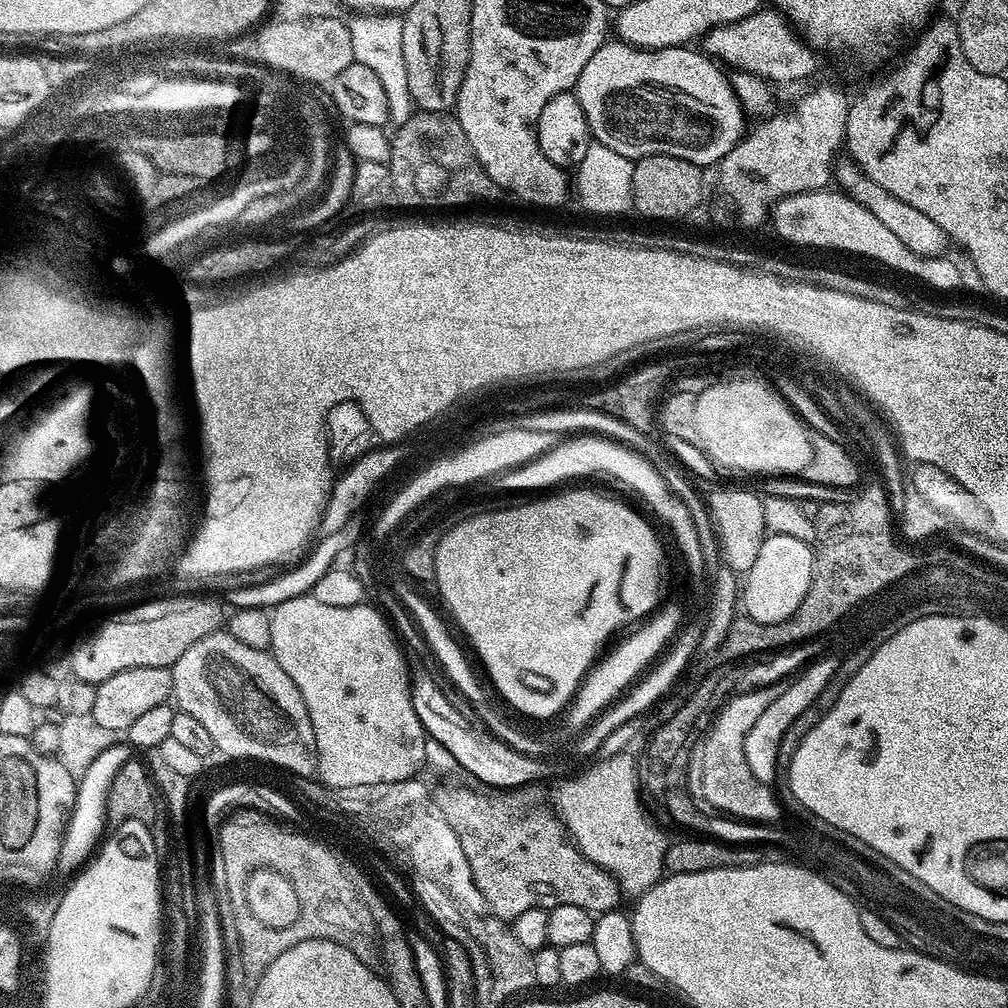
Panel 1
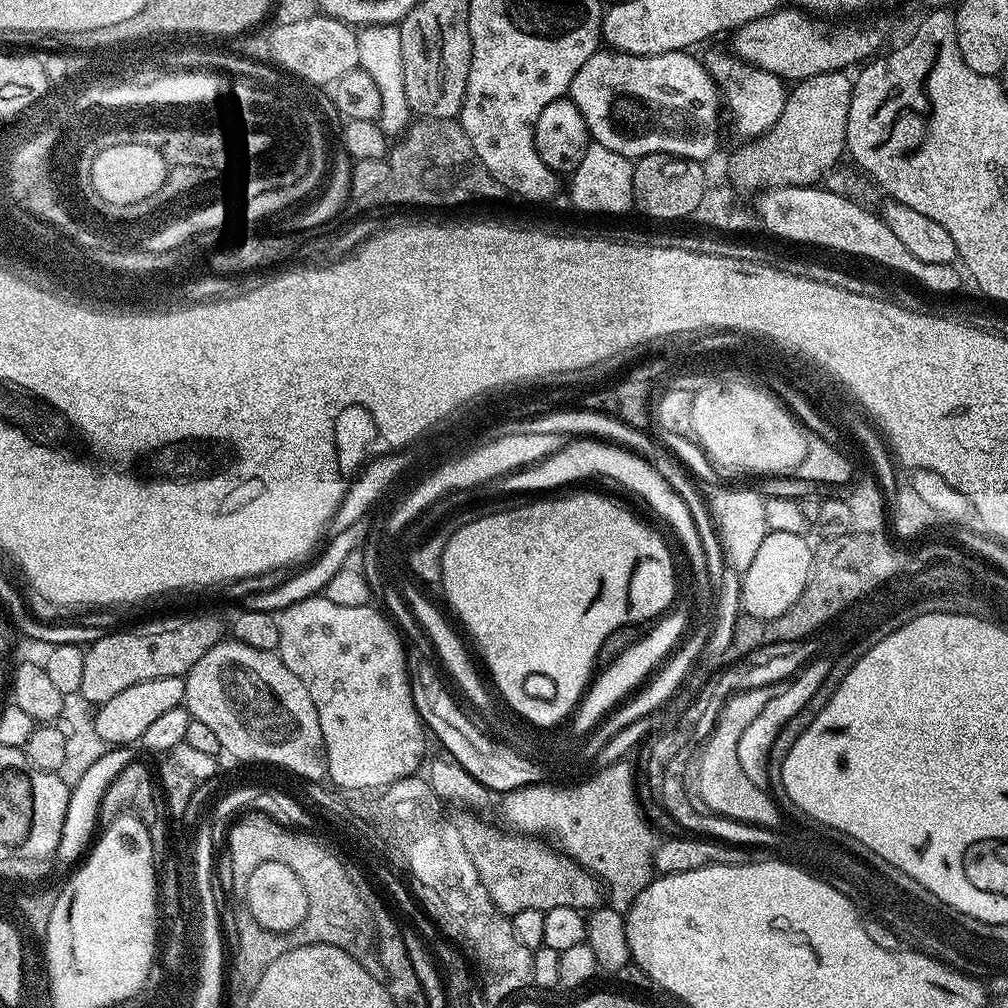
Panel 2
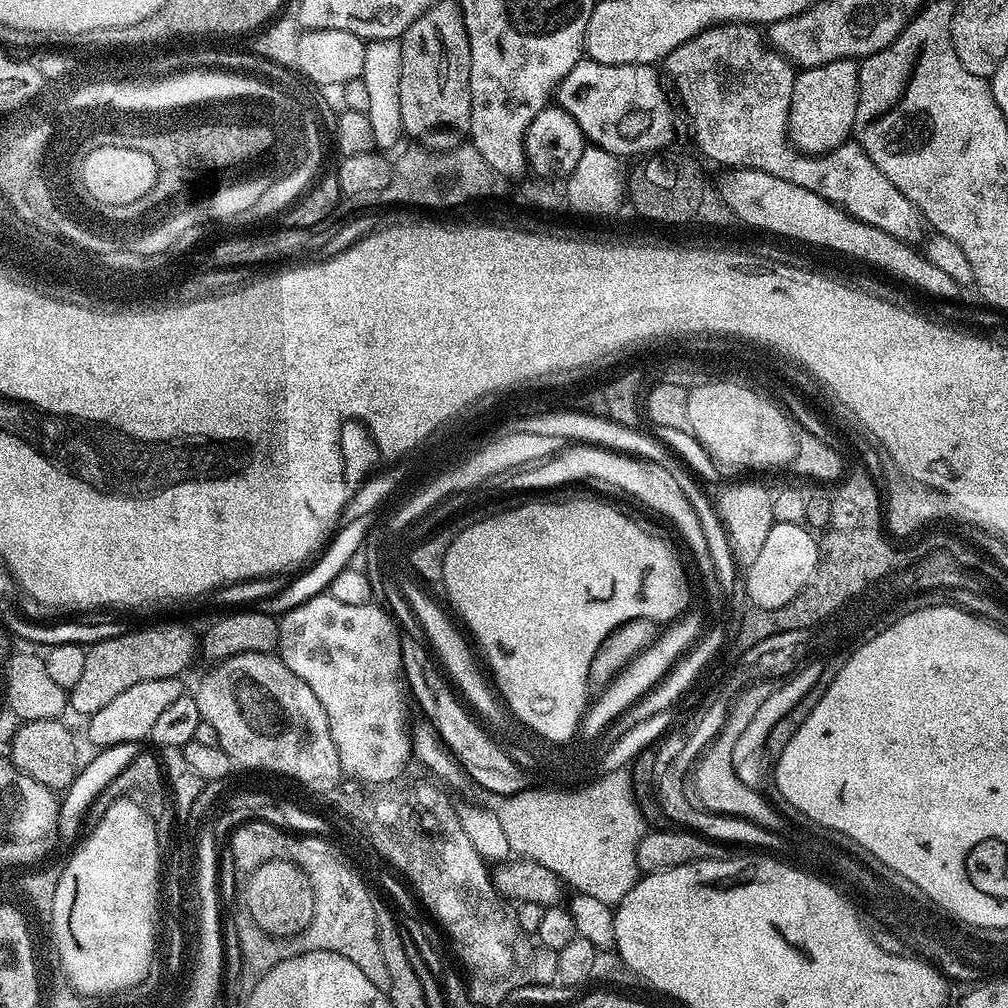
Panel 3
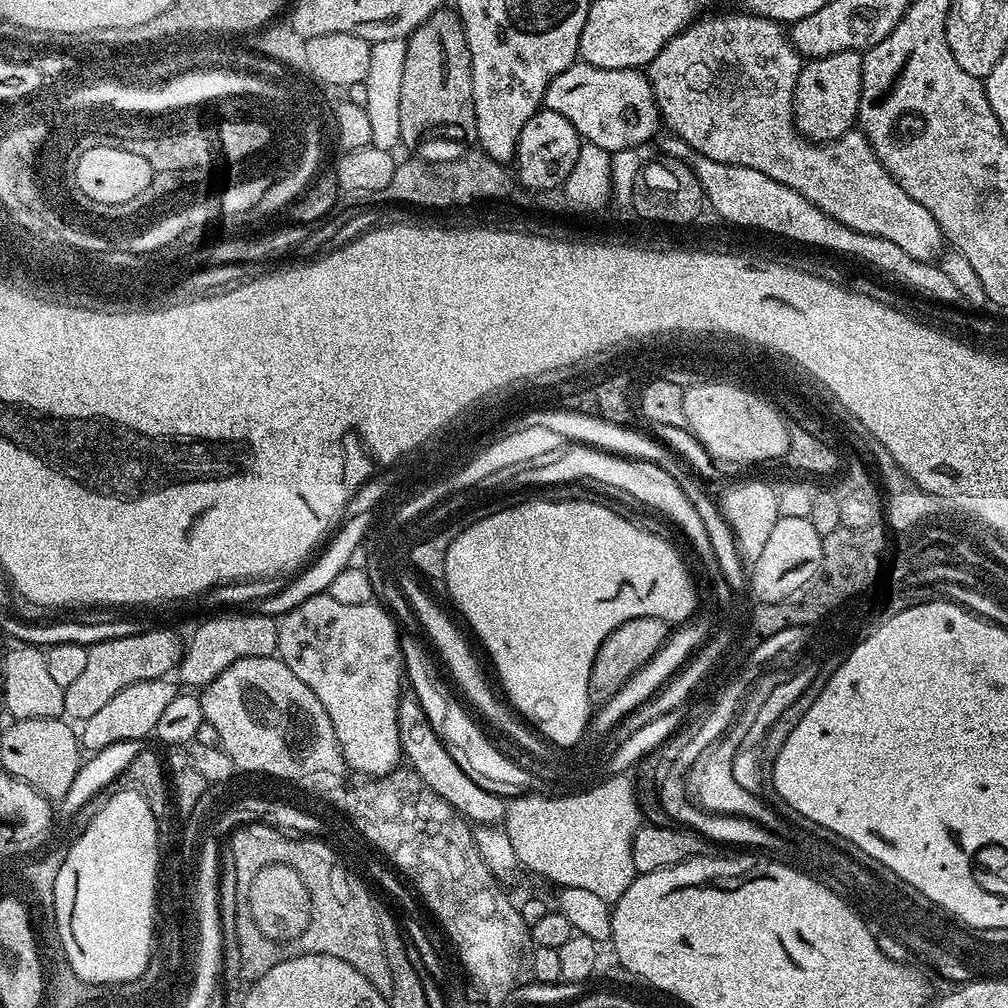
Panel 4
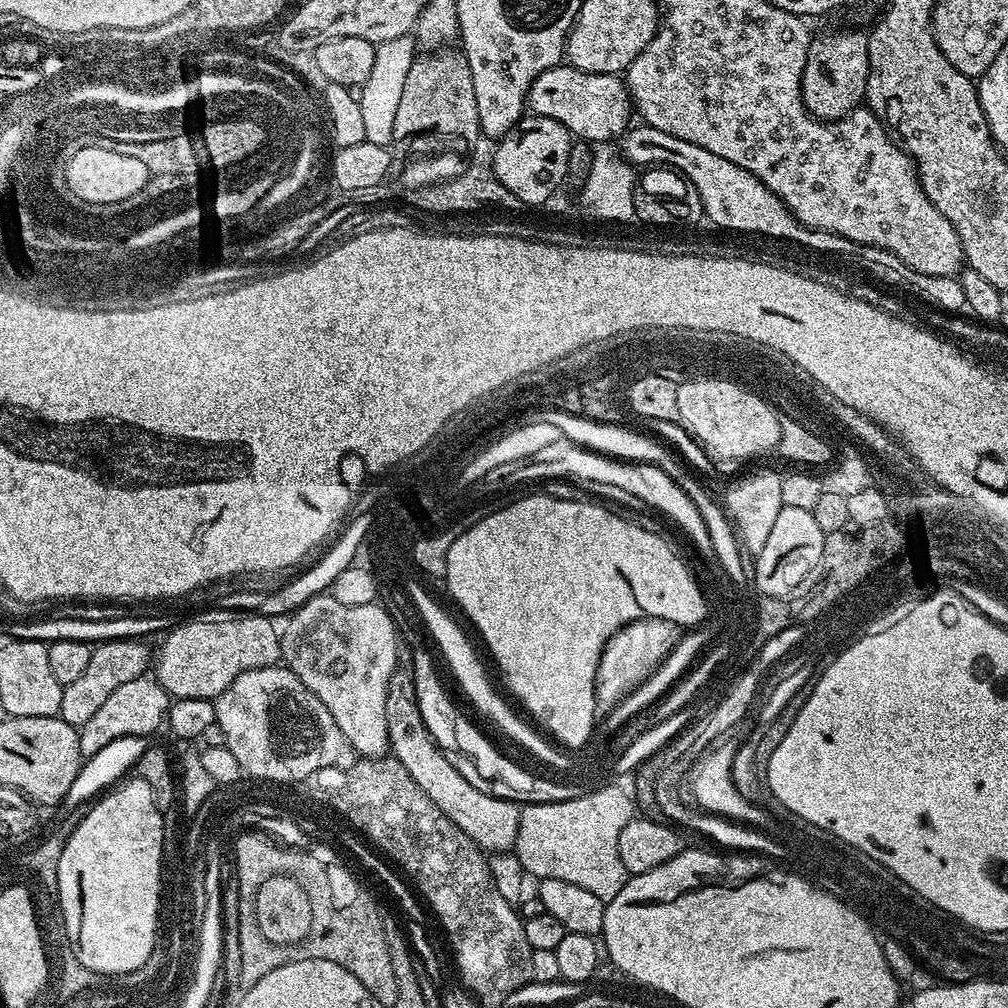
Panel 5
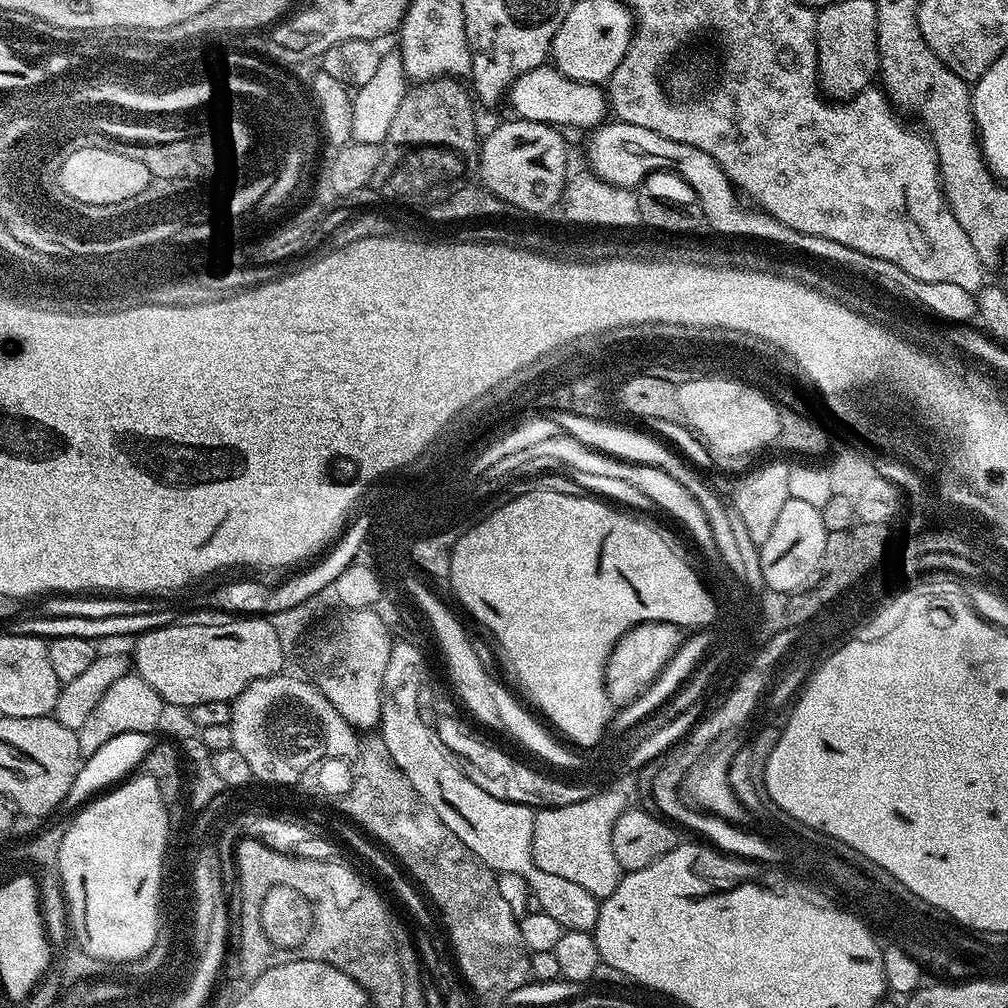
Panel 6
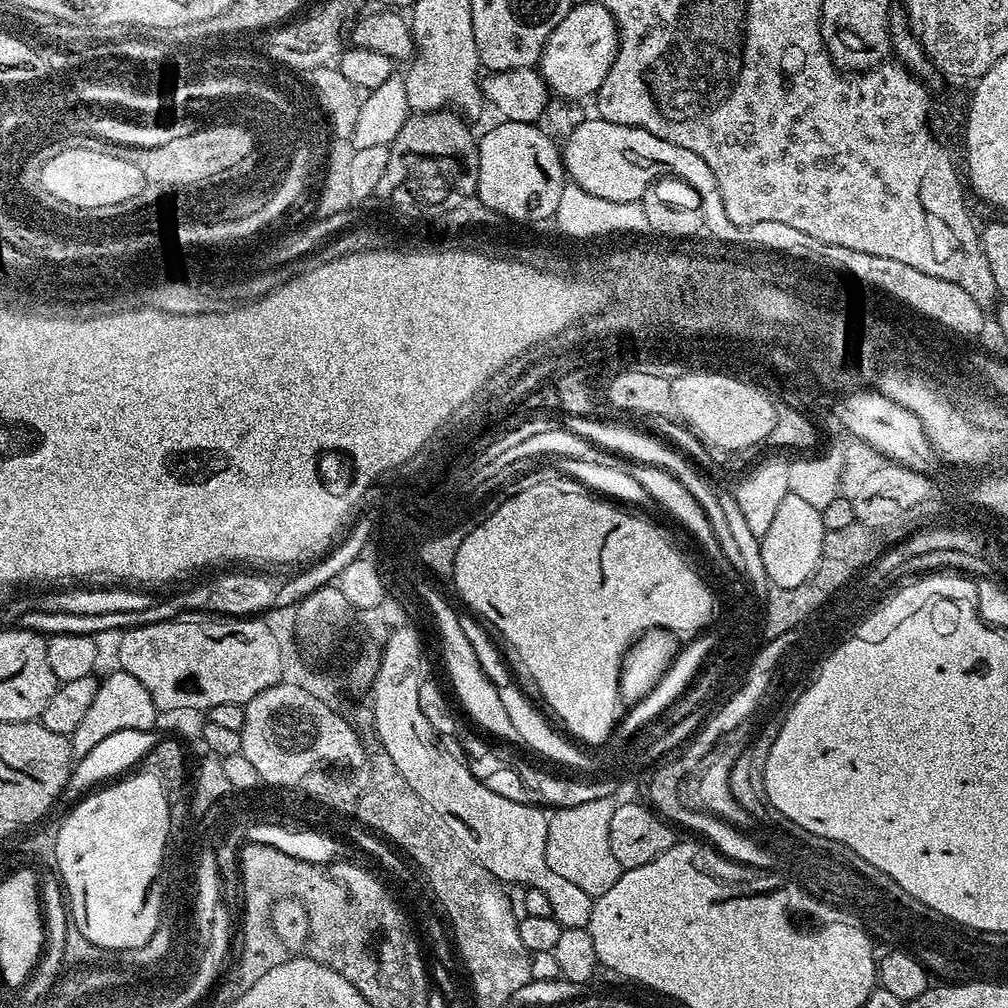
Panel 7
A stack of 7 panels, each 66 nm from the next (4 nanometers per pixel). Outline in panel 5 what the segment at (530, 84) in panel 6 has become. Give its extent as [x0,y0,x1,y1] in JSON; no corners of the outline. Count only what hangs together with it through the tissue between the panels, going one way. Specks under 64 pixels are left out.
[528,62,634,142]

